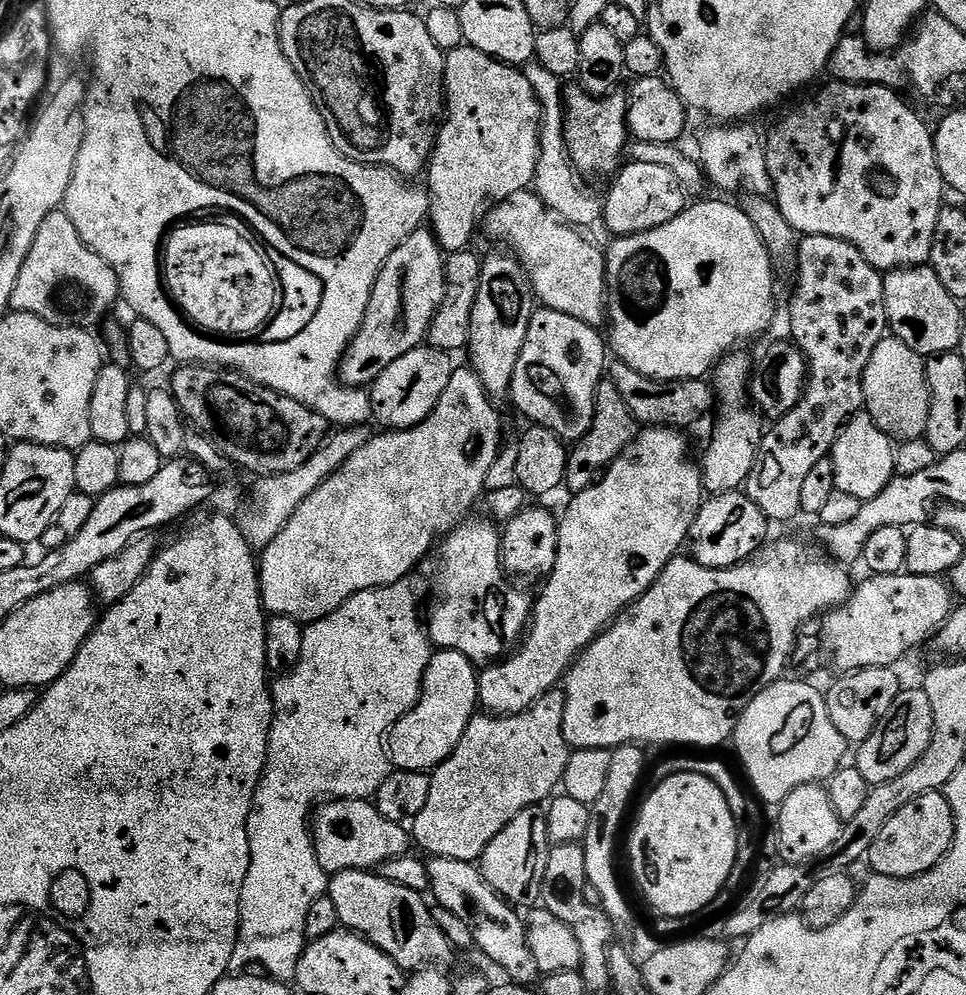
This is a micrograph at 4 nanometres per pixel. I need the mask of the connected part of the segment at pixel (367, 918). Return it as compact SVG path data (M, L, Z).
M346 870L335 873L328 881L326 894L338 910L341 925L347 931L355 932L357 936L362 936L374 946L378 946L378 950L382 950L402 970L420 970L435 964L444 966L454 955L452 943L448 941L446 934L442 934L442 930L438 930L434 922L429 901L421 893L406 890L406 886L394 886L394 882L382 878L375 871Z

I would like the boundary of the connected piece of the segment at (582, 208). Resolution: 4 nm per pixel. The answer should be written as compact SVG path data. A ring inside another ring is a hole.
M529 62L523 65L524 77L534 86L540 99L540 157L536 167L534 191L540 201L561 220L577 229L592 228L602 220L602 200L587 188L585 181L572 165L572 159L564 137L564 93L560 88L561 77L550 74L541 64Z

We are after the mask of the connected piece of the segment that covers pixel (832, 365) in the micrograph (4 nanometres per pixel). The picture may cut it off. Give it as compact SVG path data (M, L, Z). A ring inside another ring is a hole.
M804 236L798 250L798 278L791 292L792 301L788 304L788 324L792 327L791 339L804 351L804 356L808 359L808 378L804 382L804 391L801 392L800 401L796 403L794 410L787 412L782 419L775 421L765 431L764 441L760 447L756 465L746 485L746 495L755 502L758 510L762 510L762 514L766 514L769 521L772 522L776 522L776 520L792 520L795 516L799 517L801 515L802 481L810 475L810 469L817 462L829 459L832 448L836 444L836 439L840 437L840 432L844 429L844 425L864 408L864 371L878 346L878 342L882 342L889 331L886 302L884 301L884 276L880 269L870 266L870 262L866 262L866 258L862 258L862 254L854 245L848 244L844 240L830 238L829 236Z

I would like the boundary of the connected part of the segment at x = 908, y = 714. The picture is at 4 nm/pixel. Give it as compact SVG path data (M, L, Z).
M905 687L894 698L894 706L886 710L886 718L878 722L874 734L866 738L864 744L859 745L860 752L854 760L854 766L866 778L869 786L885 784L898 774L906 774L926 754L926 746L930 746L930 734L934 730L934 710L930 706L930 698L926 698L923 687L916 688Z

